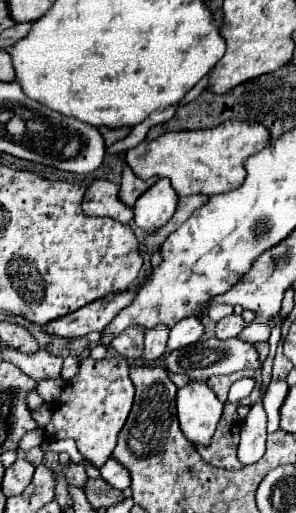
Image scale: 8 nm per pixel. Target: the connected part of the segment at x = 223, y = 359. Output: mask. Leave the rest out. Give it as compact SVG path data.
M210 337L210 339L198 341L190 347L172 351L166 357L166 369L168 371L184 373L190 379L198 379L198 381L206 381L212 375L230 375L230 373L242 371L242 369L258 369L260 365L262 363L260 363L256 347L248 341L242 341L240 337L232 337L232 339L224 339L224 341L220 341L216 337Z

